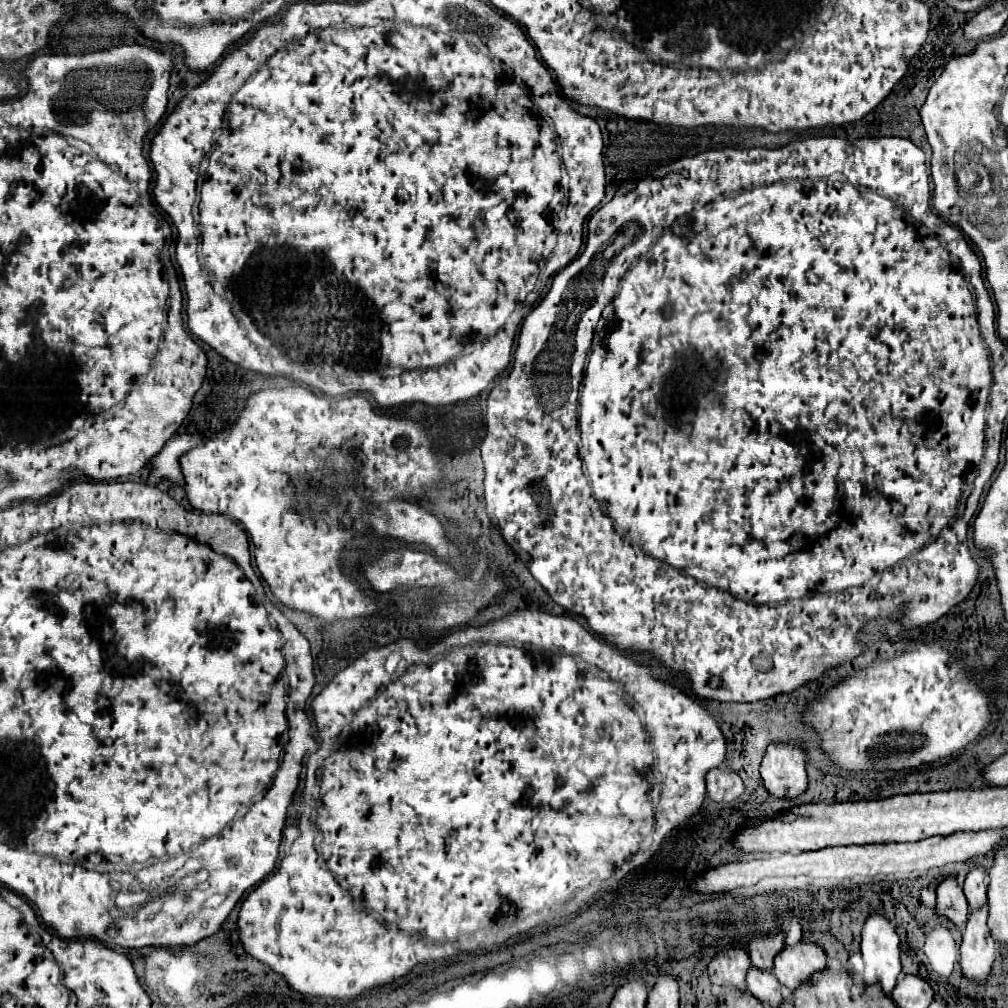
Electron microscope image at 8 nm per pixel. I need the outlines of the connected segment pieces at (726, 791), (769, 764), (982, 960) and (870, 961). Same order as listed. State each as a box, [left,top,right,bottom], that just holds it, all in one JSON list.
[[707,768,745,802],[761,744,807,798],[959,906,999,984],[861,914,901,996]]

